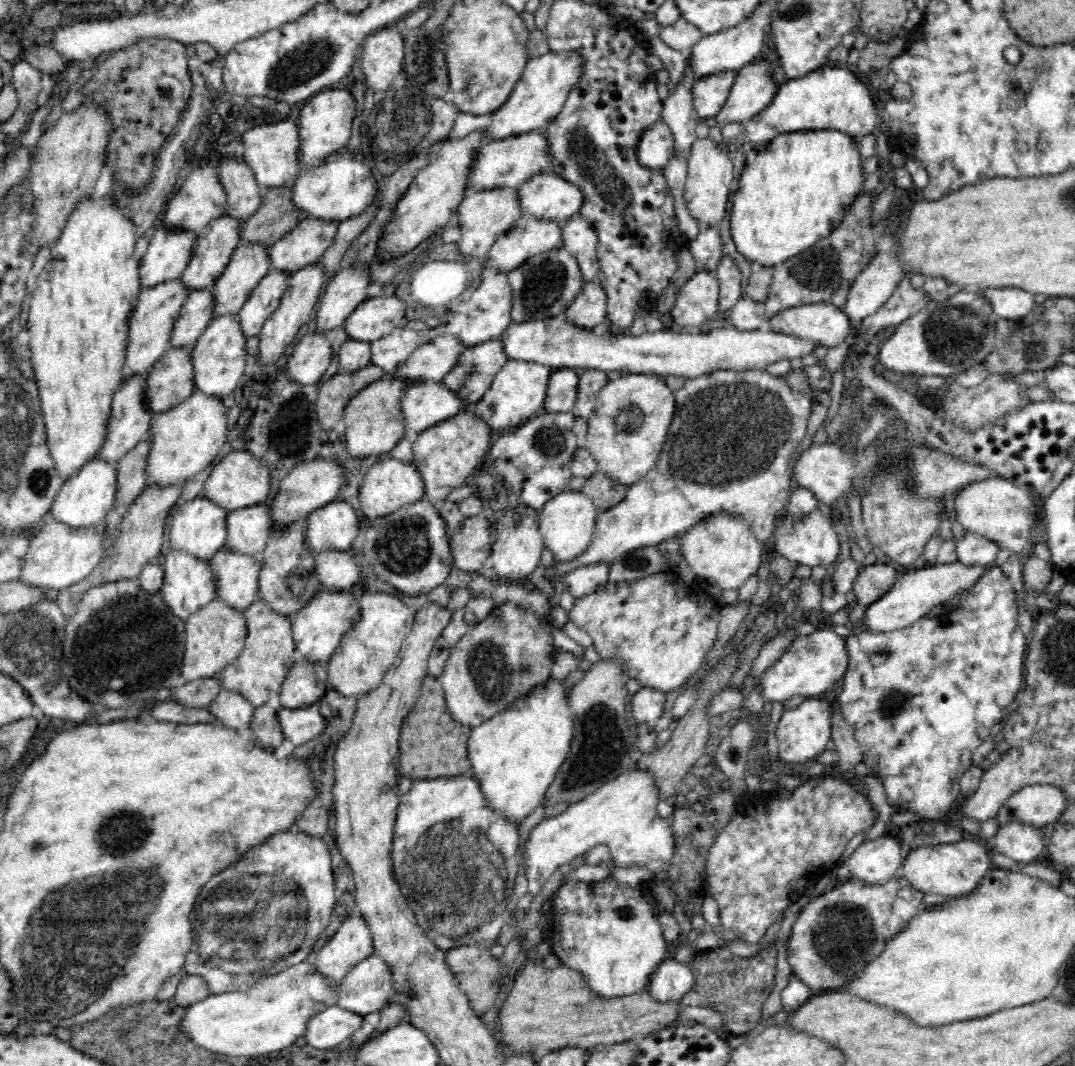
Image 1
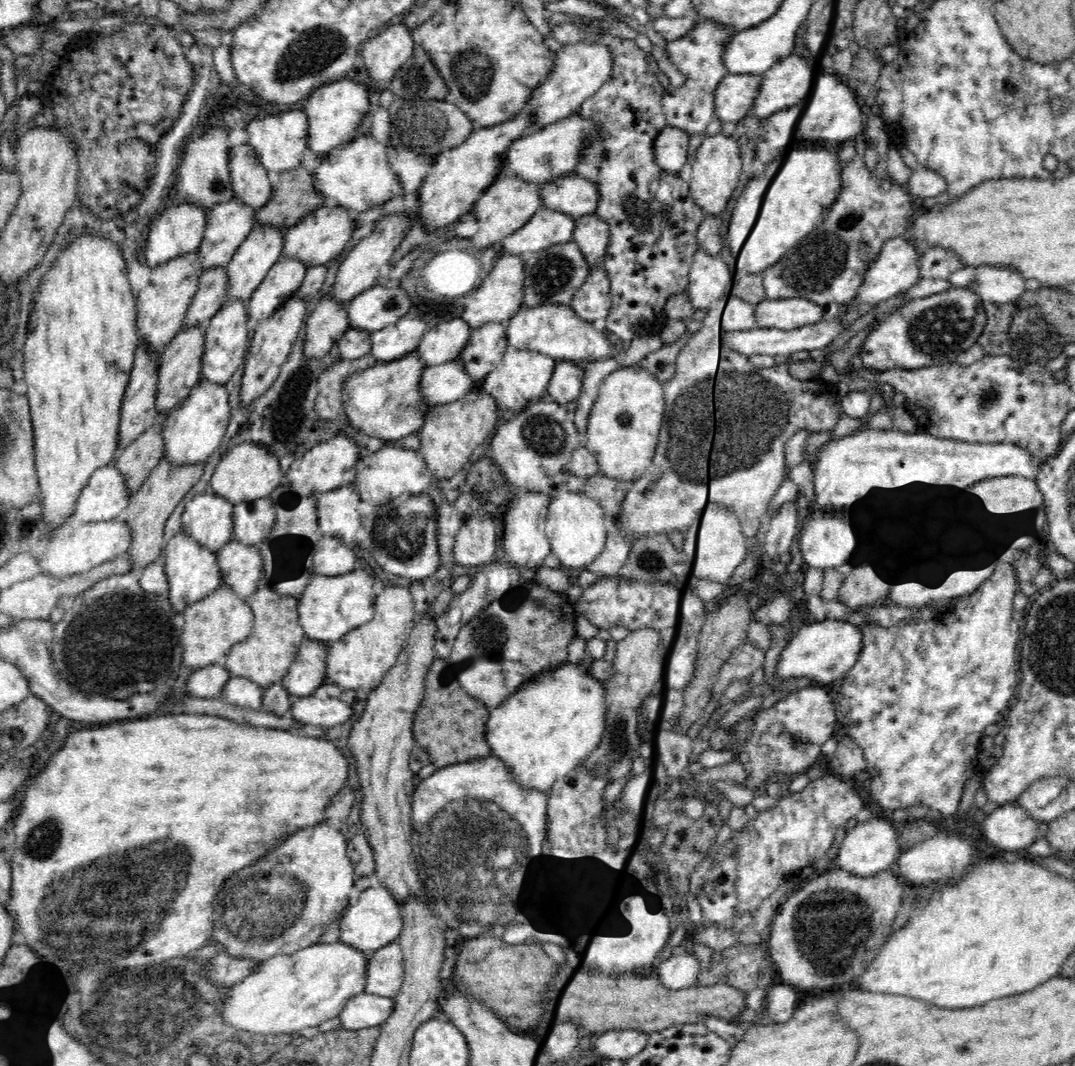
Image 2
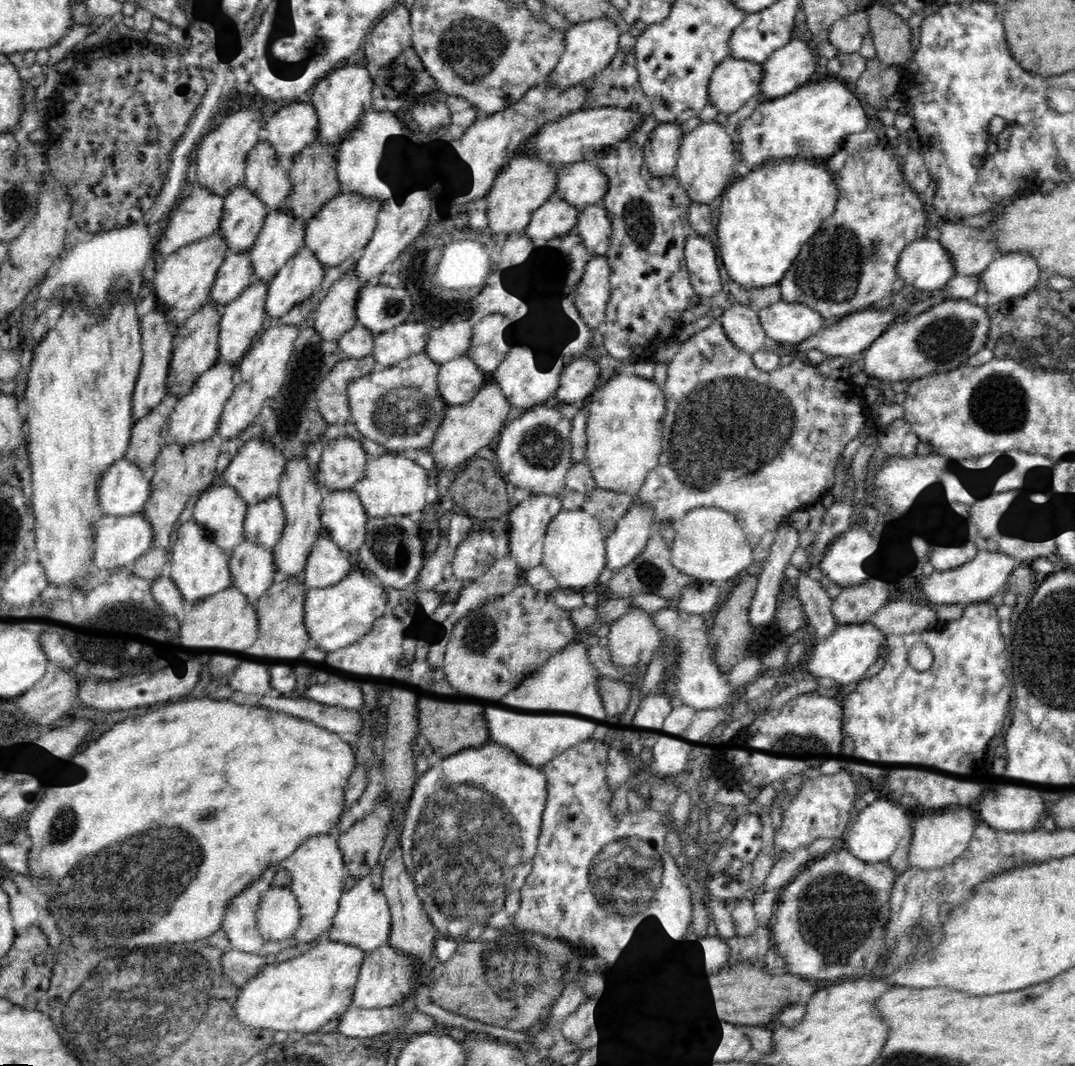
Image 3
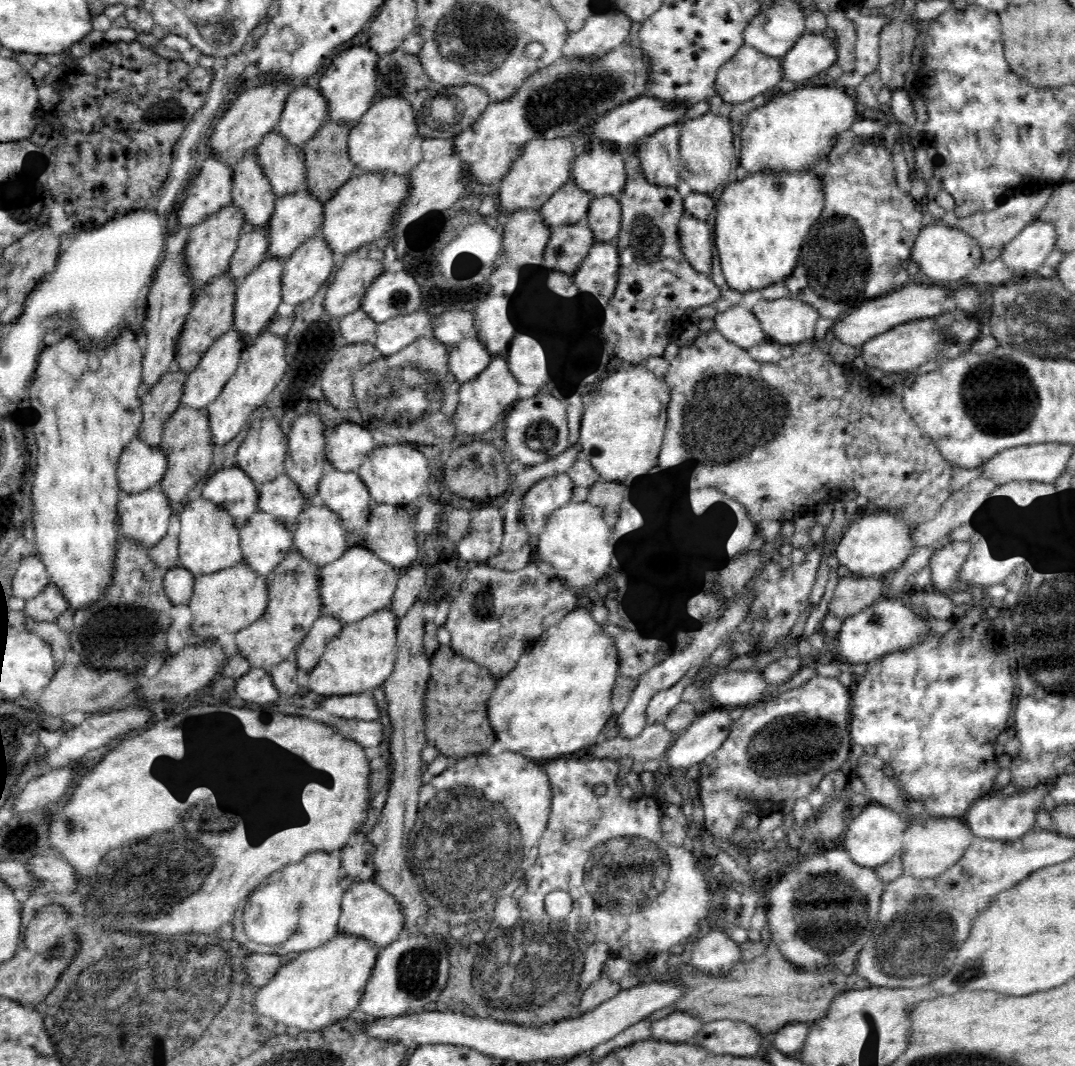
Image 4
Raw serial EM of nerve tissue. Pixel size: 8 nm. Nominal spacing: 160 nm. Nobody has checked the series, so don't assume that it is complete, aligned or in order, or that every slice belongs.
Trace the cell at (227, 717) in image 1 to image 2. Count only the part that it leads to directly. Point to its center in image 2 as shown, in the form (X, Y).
(240, 691)

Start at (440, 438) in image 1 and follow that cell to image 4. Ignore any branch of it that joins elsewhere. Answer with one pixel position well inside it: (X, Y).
(481, 403)

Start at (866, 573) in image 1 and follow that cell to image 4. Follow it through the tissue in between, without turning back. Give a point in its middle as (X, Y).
(853, 594)

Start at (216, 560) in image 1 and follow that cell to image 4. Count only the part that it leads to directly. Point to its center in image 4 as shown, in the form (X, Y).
(265, 542)

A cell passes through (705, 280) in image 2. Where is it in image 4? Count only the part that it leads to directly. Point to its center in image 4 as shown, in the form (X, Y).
(695, 234)

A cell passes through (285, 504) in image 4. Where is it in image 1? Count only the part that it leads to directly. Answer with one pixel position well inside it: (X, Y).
(249, 530)

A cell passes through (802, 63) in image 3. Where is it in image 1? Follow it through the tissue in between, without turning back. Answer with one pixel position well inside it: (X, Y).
(754, 89)

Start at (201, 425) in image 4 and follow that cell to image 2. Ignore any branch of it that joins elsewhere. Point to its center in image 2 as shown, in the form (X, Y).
(163, 491)

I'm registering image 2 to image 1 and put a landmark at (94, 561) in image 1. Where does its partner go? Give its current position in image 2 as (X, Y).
(88, 567)

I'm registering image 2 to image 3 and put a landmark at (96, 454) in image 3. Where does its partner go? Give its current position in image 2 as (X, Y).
(94, 455)

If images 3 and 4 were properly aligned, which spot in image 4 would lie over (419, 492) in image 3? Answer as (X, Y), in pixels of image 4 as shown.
(420, 483)

